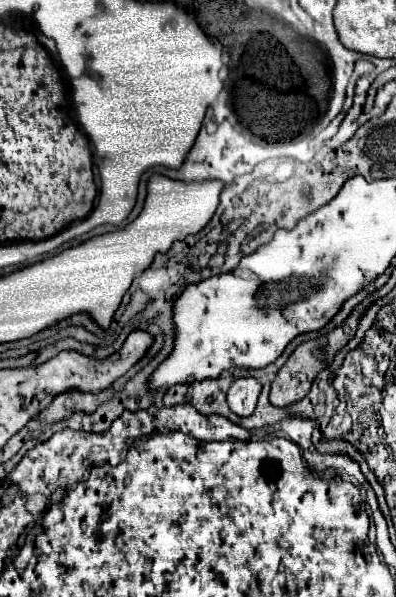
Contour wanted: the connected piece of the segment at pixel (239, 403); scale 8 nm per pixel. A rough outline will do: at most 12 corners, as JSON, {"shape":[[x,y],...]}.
{"shape":[[237,379],[229,387],[227,403],[241,417],[253,413],[261,383]]}

